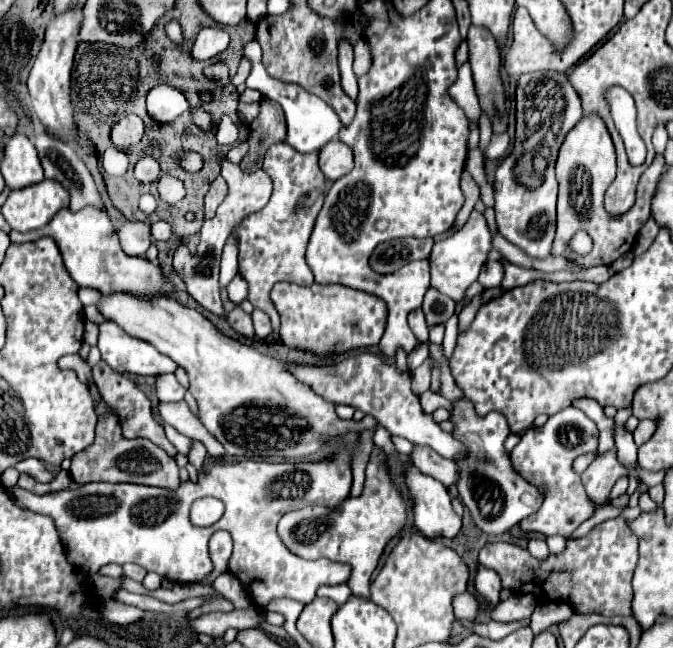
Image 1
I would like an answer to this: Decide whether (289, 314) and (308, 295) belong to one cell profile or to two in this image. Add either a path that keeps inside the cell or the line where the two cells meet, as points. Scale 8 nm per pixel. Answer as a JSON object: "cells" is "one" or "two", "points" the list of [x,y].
{"cells":"one","points":[[294,305]]}

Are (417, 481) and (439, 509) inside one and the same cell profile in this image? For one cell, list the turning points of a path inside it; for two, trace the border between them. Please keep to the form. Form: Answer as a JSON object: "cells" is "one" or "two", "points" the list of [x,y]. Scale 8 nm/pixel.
{"cells":"one","points":[[433,494]]}

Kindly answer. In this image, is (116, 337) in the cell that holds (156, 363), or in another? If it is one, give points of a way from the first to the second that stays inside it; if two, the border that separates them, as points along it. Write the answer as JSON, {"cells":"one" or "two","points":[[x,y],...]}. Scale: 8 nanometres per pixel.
{"cells":"one","points":[[136,354]]}

